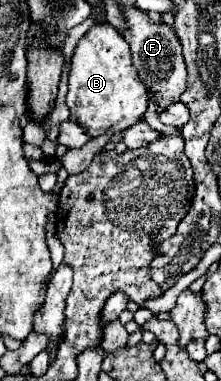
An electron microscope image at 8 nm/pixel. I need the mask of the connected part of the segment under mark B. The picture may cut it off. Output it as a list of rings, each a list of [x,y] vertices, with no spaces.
[[[108,22],[94,24],[78,42],[68,74],[70,120],[82,126],[90,136],[102,132],[120,132],[134,126],[148,106],[148,90],[132,66],[128,42]]]

